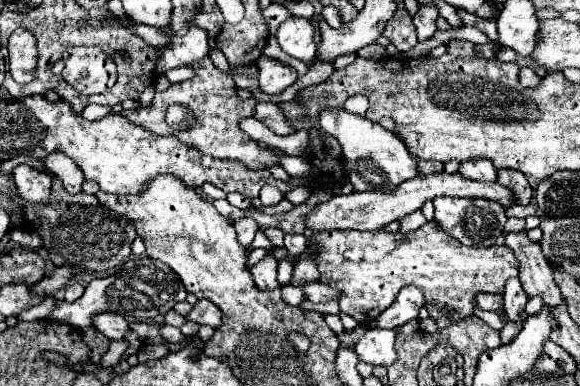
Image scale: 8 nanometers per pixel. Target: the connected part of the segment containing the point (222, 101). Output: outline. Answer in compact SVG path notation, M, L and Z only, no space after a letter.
M210 57L202 59L202 63L194 63L194 71L194 79L176 83L170 89L156 93L154 101L148 107L142 107L140 111L122 111L122 115L130 123L152 131L154 135L176 137L178 141L198 149L204 155L212 155L218 159L238 159L252 171L262 171L280 165L280 157L274 149L258 145L240 129L240 121L248 115L254 115L258 101L254 97L242 101L236 95L234 80L220 69L216 69Z

